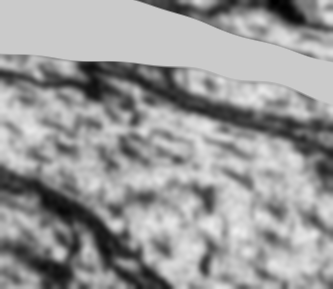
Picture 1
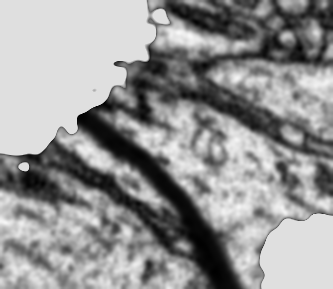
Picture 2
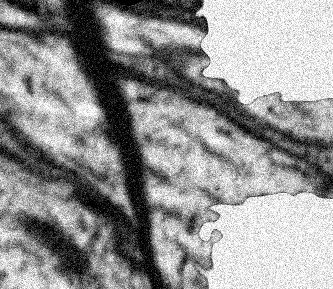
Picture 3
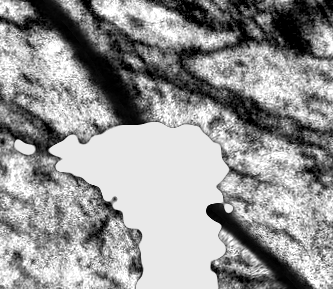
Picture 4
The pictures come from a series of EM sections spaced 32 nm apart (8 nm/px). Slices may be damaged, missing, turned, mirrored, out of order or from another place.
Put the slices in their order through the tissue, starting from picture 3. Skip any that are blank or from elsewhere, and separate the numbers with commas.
3, 1, 4, 2

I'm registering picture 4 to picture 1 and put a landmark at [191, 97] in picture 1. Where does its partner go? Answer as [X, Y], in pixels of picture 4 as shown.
[196, 79]

